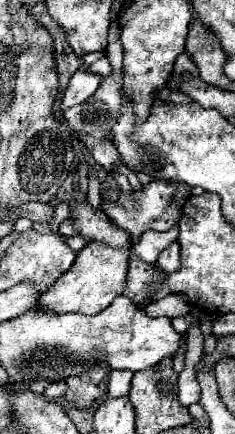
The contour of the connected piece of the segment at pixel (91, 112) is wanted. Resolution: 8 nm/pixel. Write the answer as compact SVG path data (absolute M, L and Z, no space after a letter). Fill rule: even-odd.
M118 18L112 20L110 24L110 32L108 32L108 48L106 48L106 56L112 64L112 74L108 78L102 80L100 88L96 90L96 94L92 94L86 102L78 104L78 106L72 106L68 110L62 112L64 116L64 122L70 124L70 128L74 132L78 133L79 139L84 145L92 152L94 160L104 166L108 172L119 172L127 177L131 187L135 190L142 188L142 184L139 182L137 174L134 174L131 170L128 170L126 166L118 166L118 152L116 148L112 146L112 142L108 140L110 136L110 128L112 124L116 122L116 116L120 112L120 88L122 88L122 42L120 42L120 26L118 26Z

